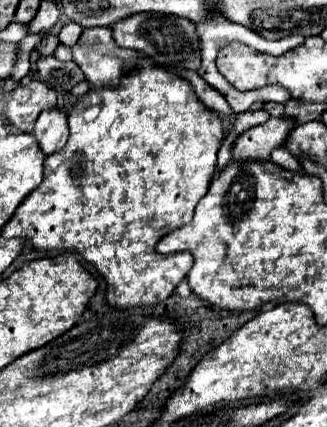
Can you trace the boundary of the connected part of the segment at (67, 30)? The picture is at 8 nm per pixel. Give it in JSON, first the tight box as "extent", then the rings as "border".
{"extent":[58,23,82,45],"border":[[[68,23],[68,25],[64,25],[62,29],[60,29],[60,35],[58,35],[58,39],[60,39],[60,43],[62,45],[74,45],[76,43],[76,39],[80,37],[80,33],[82,33],[82,27],[78,25],[78,23]]]}

